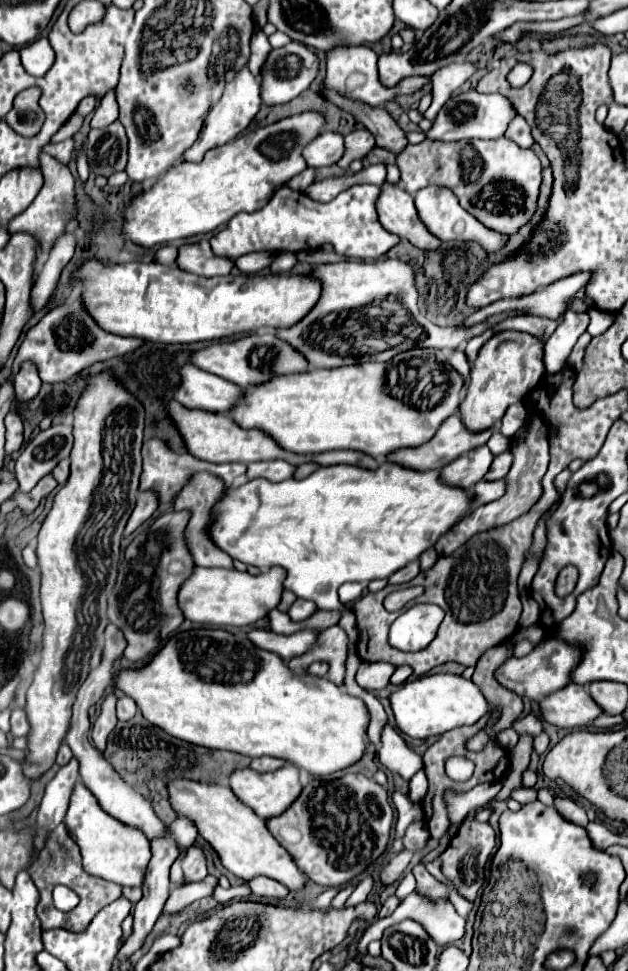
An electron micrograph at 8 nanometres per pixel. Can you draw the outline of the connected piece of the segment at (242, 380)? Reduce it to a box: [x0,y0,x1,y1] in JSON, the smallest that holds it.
[190,331,310,389]

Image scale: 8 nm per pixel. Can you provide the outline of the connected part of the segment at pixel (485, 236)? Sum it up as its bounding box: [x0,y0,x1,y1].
[416,187,506,253]

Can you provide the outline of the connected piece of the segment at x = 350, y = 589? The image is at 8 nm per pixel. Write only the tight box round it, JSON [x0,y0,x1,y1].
[338,583,366,605]

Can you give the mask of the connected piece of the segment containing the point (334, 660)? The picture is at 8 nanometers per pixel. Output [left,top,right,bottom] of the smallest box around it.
[288,625,348,687]

